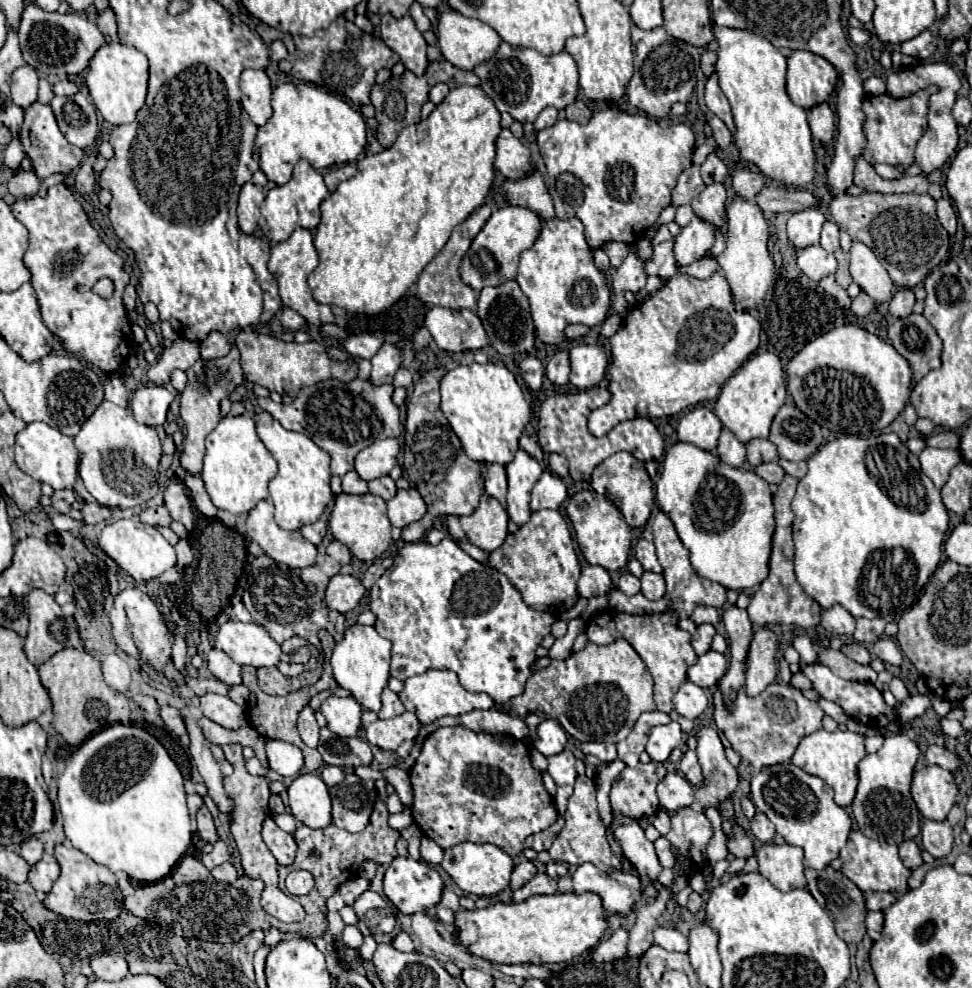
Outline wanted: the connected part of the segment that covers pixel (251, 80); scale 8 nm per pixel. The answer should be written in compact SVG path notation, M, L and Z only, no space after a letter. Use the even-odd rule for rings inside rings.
M244 70L240 76L242 106L256 126L264 126L272 116L272 84L264 70Z

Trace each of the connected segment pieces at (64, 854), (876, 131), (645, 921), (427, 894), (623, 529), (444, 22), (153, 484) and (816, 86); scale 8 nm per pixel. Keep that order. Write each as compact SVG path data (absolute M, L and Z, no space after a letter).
M64 844L56 846L54 856L62 868L62 874L52 886L52 892L44 896L44 904L52 912L64 918L86 920L86 922L88 920L114 920L120 916L120 912L124 910L124 896L118 888L116 876L106 866L96 864L90 856Z
M920 90L908 98L892 98L888 94L882 96L866 96L862 110L866 112L864 132L868 138L868 154L872 164L892 164L908 168L914 164L914 148L926 130L926 112L928 112L928 96L932 90Z
M672 884L662 886L658 896L652 902L646 902L642 906L636 906L636 924L630 930L630 942L628 942L628 956L640 958L650 946L652 946L652 932L654 932L654 918L660 918L664 914L664 908L670 902Z
M398 856L396 860L390 862L384 874L384 894L402 914L408 914L408 916L434 908L442 898L442 890L444 890L444 880L440 872L424 860L412 860L412 858Z
M592 490L578 492L570 498L566 514L574 526L578 546L590 564L598 564L608 572L626 568L632 544L632 530L628 524L624 524L624 516L620 516L620 510L606 496L596 496L596 492Z
M448 10L438 20L438 44L440 44L440 50L448 62L452 62L458 68L472 70L476 64L490 60L496 54L500 36L486 22L482 22L478 18L468 18L456 10Z
M104 400L82 424L78 436L74 436L74 444L80 452L80 480L98 504L108 508L134 508L156 496L158 462L162 456L160 438L154 428L138 424L132 410Z
M794 50L788 58L788 96L790 100L810 110L818 104L824 104L834 94L838 82L838 72L828 60L812 52Z

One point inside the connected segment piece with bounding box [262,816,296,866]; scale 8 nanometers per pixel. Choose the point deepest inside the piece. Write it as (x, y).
(281, 844)

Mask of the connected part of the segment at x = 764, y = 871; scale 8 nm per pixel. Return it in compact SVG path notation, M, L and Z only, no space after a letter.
M764 844L758 852L758 872L768 878L778 890L788 892L794 888L806 888L802 852L796 846Z

